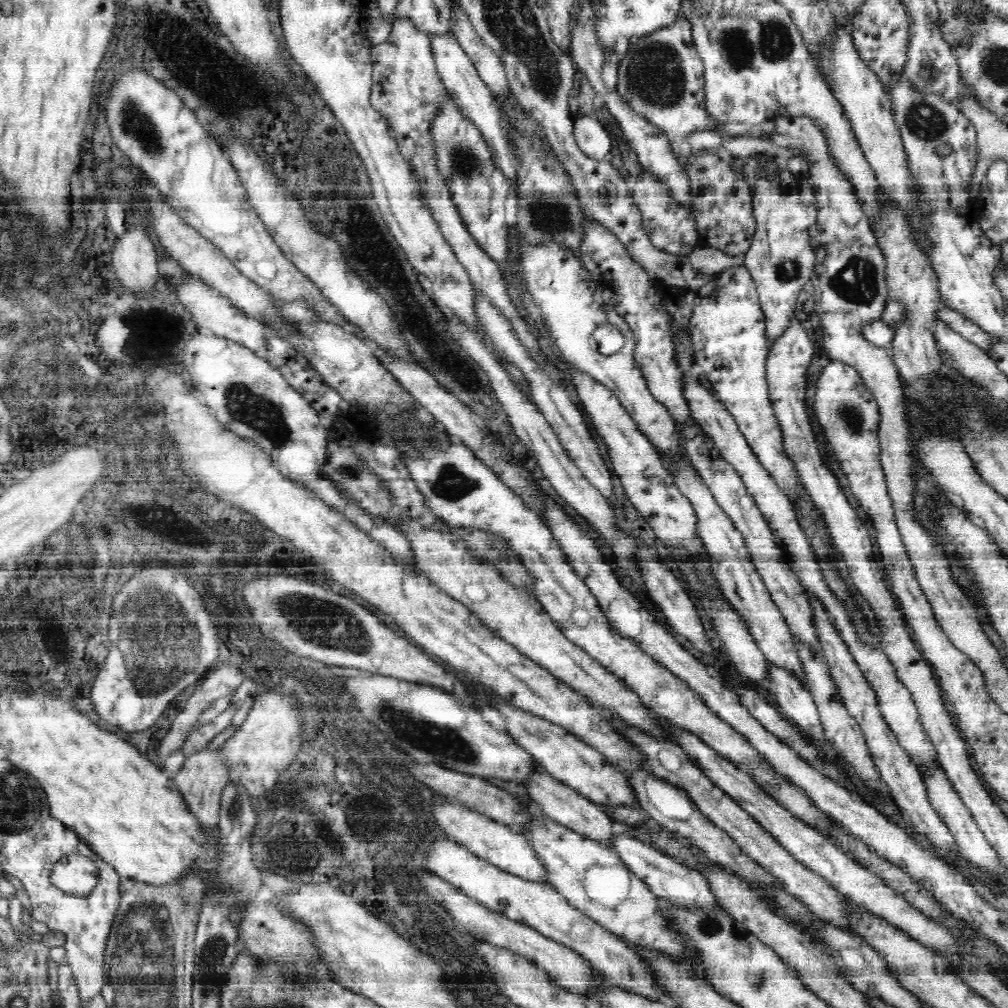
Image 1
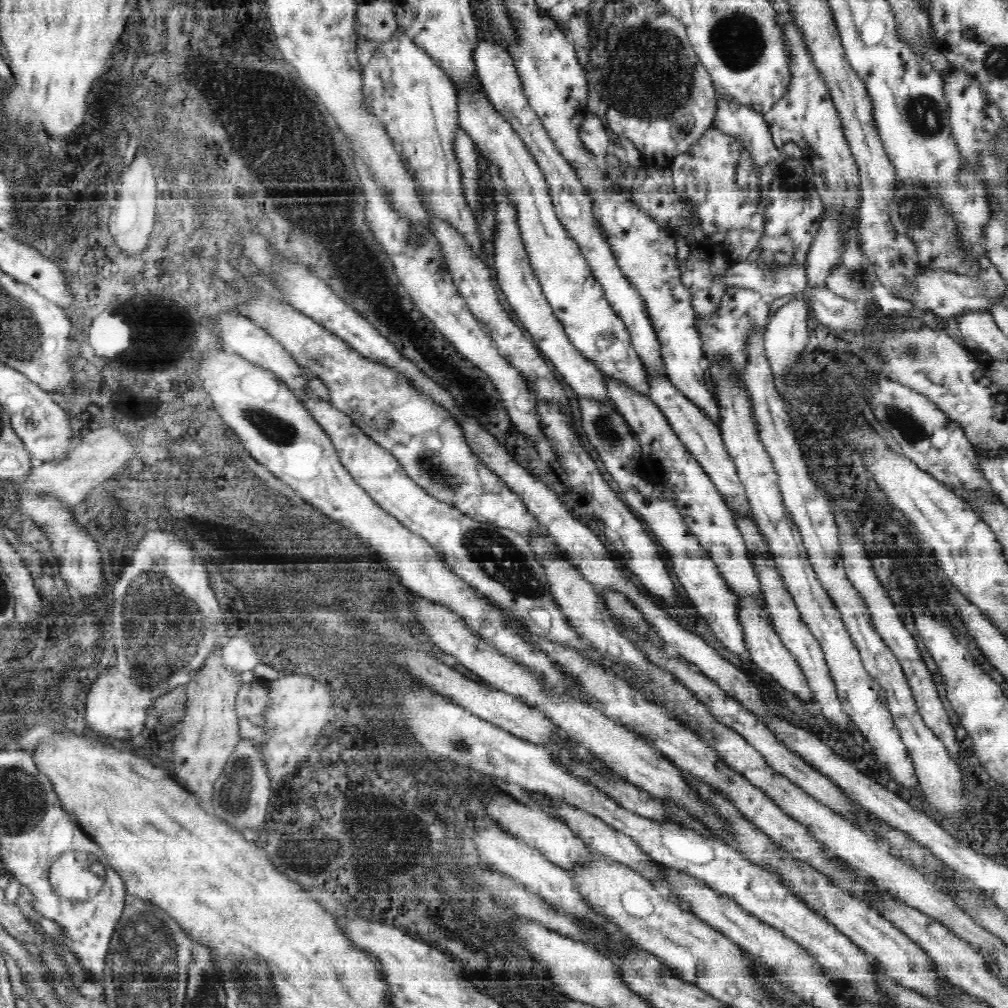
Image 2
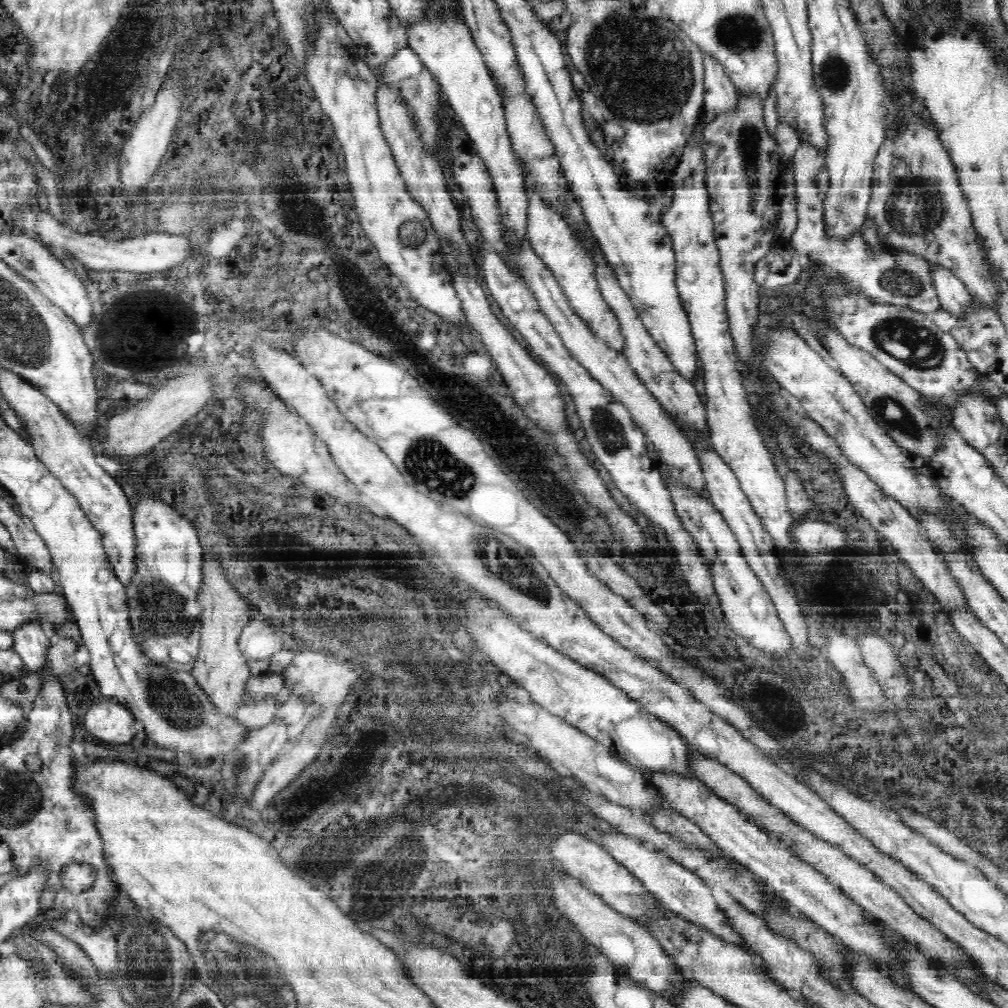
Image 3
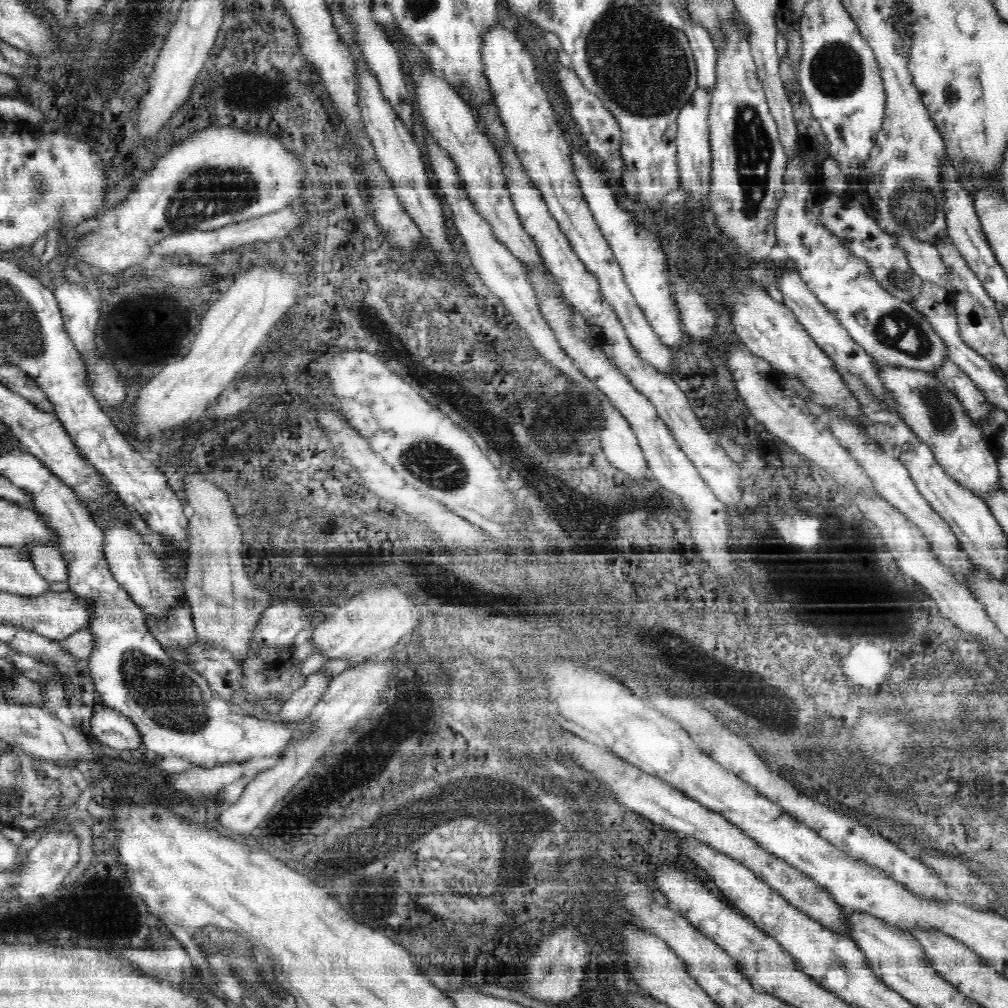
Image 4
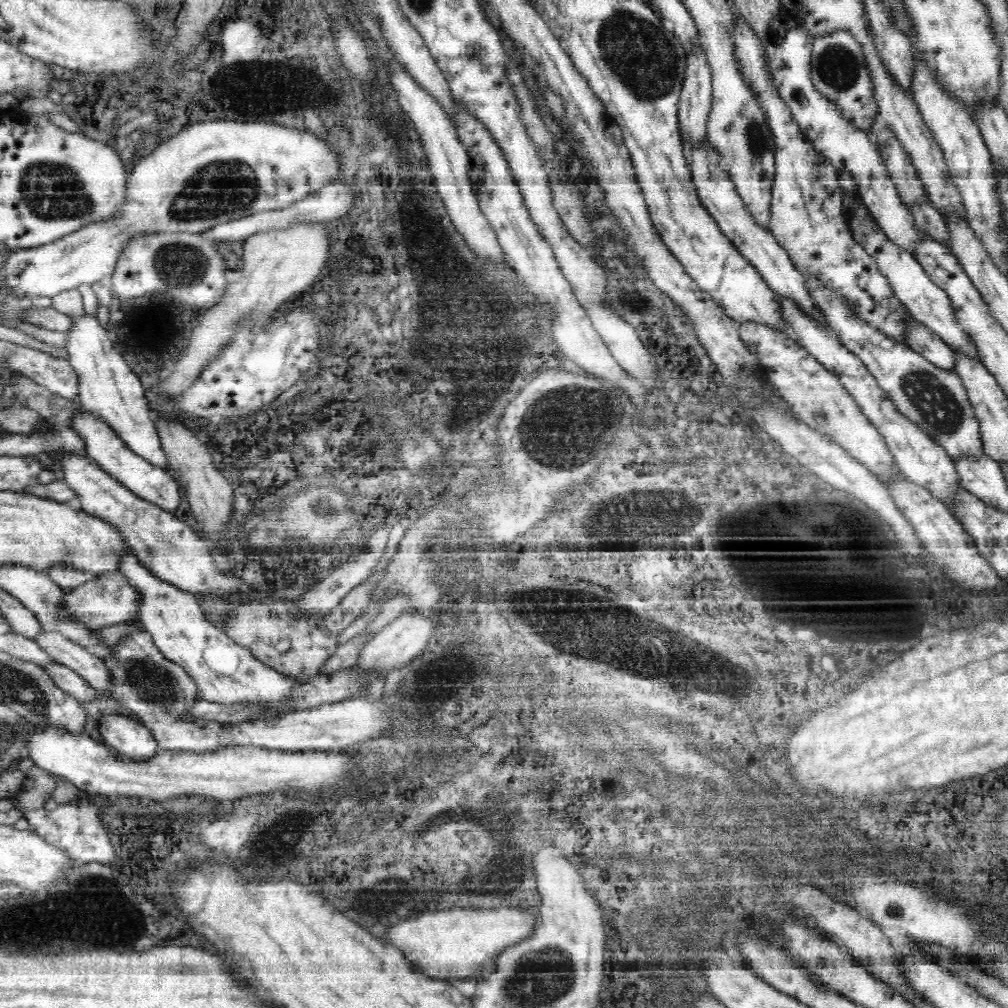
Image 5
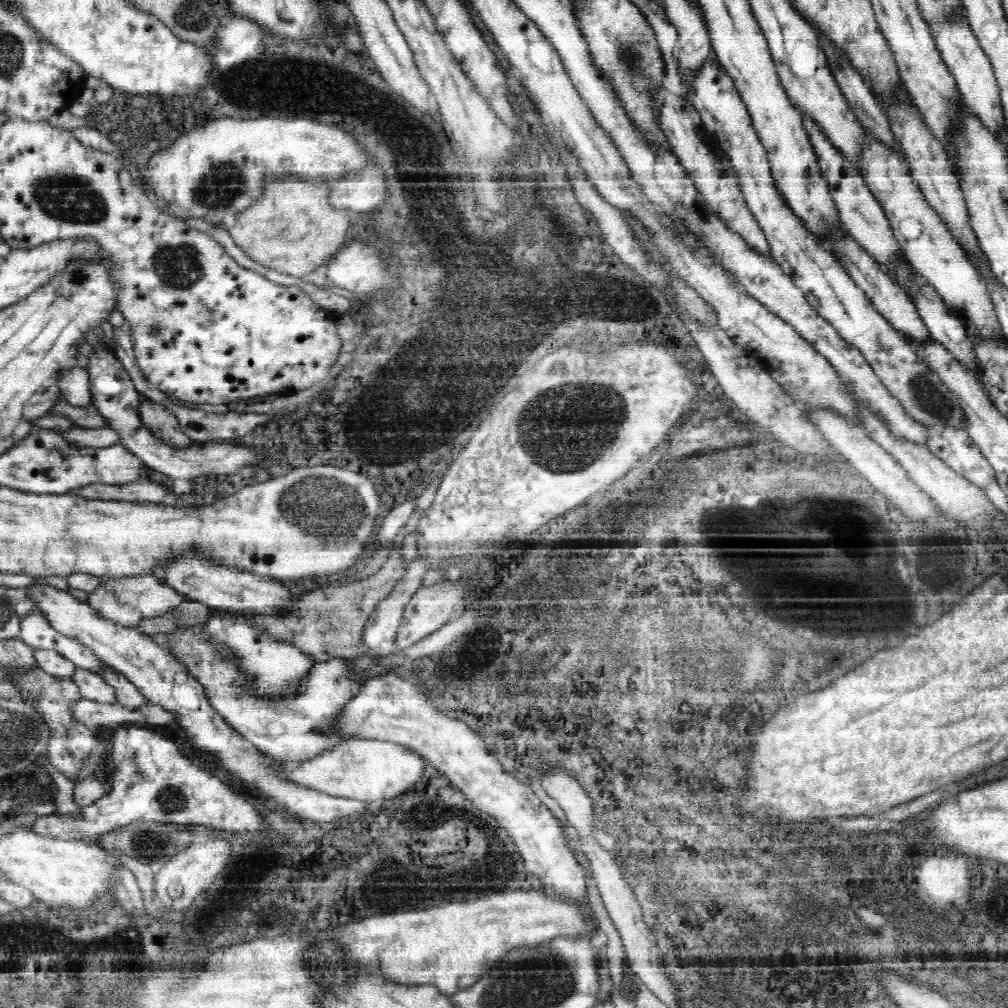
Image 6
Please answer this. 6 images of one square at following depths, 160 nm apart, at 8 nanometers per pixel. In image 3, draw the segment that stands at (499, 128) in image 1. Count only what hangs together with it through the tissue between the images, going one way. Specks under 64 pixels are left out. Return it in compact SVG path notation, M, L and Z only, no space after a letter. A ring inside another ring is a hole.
M519 158L517 162L521 164L525 196L528 196L529 208L525 237L528 239L529 248L532 248L534 254L541 260L541 264L552 272L552 276L560 285L561 292L564 293L565 300L568 301L569 308L576 312L576 316L580 316L580 320L589 328L589 332L592 332L597 340L604 341L608 348L624 355L626 339L622 333L622 327L609 303L603 298L598 279L595 278L595 267L591 258L574 237L569 224L556 214L556 210L552 209L551 205L544 202L542 195L536 193L536 182L531 179L526 161Z

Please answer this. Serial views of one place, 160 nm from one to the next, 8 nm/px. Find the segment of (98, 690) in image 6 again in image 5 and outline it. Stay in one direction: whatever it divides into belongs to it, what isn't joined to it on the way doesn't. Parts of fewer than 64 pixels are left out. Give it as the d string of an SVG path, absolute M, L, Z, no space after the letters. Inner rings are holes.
M58 662L56 664L48 664L48 666L42 666L42 669L52 677L54 684L59 689L65 690L65 692L68 692L80 703L92 701L99 694L82 676L67 666L58 664Z

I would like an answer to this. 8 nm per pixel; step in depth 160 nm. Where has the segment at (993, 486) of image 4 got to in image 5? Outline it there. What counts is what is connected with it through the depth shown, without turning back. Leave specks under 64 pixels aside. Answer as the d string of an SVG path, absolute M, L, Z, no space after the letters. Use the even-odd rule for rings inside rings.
M803 273L803 278L806 279L812 299L816 302L814 305L818 305L819 310L822 310L828 326L842 344L863 362L900 413L932 437L953 461L960 462L962 458L984 454L980 421L975 415L958 372L944 372L944 369L938 369L920 353L914 352L910 345L897 344L895 340L883 336L876 329L861 324L860 320L851 316L849 306L845 306L837 296L825 290L815 278L808 276L808 273Z

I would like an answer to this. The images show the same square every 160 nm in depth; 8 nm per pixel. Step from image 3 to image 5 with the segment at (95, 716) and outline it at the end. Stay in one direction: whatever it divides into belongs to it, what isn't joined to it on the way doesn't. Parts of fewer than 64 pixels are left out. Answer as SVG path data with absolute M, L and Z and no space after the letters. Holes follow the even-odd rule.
M106 714L100 718L100 736L103 744L108 745L112 750L118 750L119 755L128 756L130 760L144 761L152 758L156 750L156 741L153 740L152 733L144 725L130 719L122 714Z

